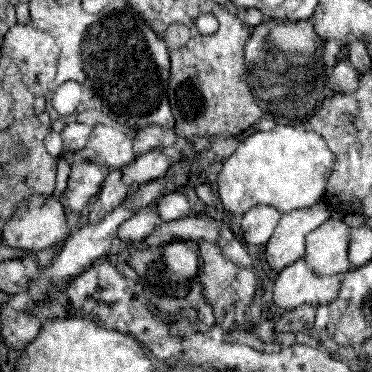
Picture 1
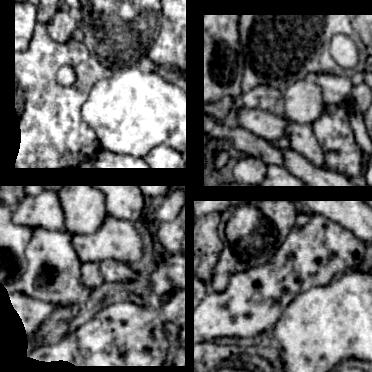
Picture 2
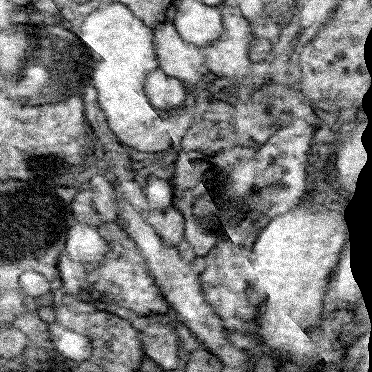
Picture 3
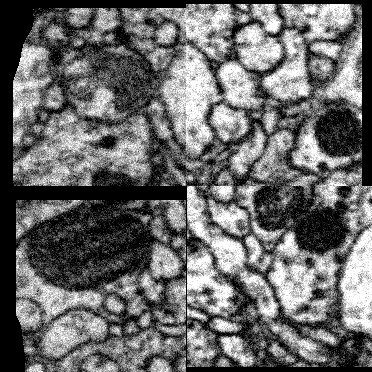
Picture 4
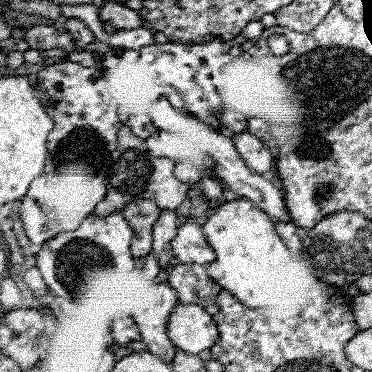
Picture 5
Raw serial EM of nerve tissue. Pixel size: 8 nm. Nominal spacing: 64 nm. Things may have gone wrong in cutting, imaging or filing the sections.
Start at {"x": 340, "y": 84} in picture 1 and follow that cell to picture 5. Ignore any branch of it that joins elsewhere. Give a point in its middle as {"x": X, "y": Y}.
{"x": 367, "y": 309}

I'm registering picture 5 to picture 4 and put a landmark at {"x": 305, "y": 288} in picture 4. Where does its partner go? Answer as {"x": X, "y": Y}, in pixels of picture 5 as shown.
{"x": 77, "y": 98}

